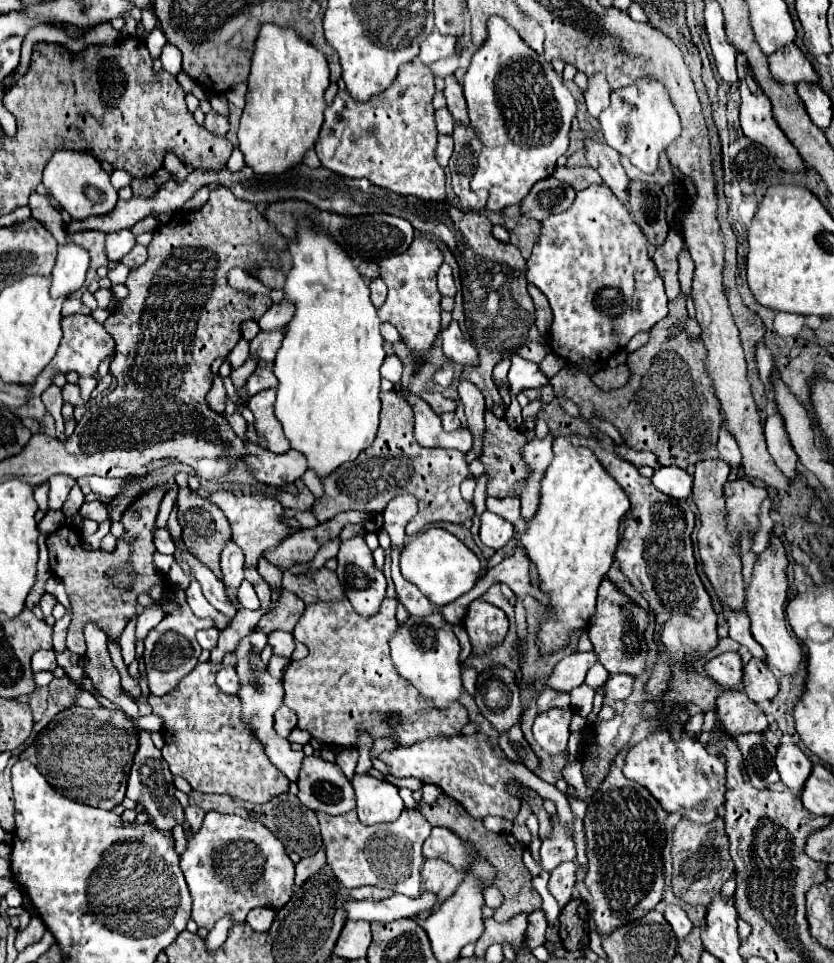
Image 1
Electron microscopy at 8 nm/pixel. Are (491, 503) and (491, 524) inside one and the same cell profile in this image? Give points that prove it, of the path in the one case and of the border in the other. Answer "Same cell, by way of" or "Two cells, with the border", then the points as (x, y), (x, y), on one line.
Two cells, with the border (487, 509), (490, 510), (490, 512), (495, 512), (496, 514), (502, 515), (504, 518), (506, 518), (506, 520), (509, 520), (513, 524), (515, 531)

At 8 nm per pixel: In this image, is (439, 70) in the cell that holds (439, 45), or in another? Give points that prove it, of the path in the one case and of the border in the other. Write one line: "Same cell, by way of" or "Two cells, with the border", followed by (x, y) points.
Two cells, with the border (429, 67), (432, 64), (439, 62), (440, 60), (452, 57), (457, 47)

